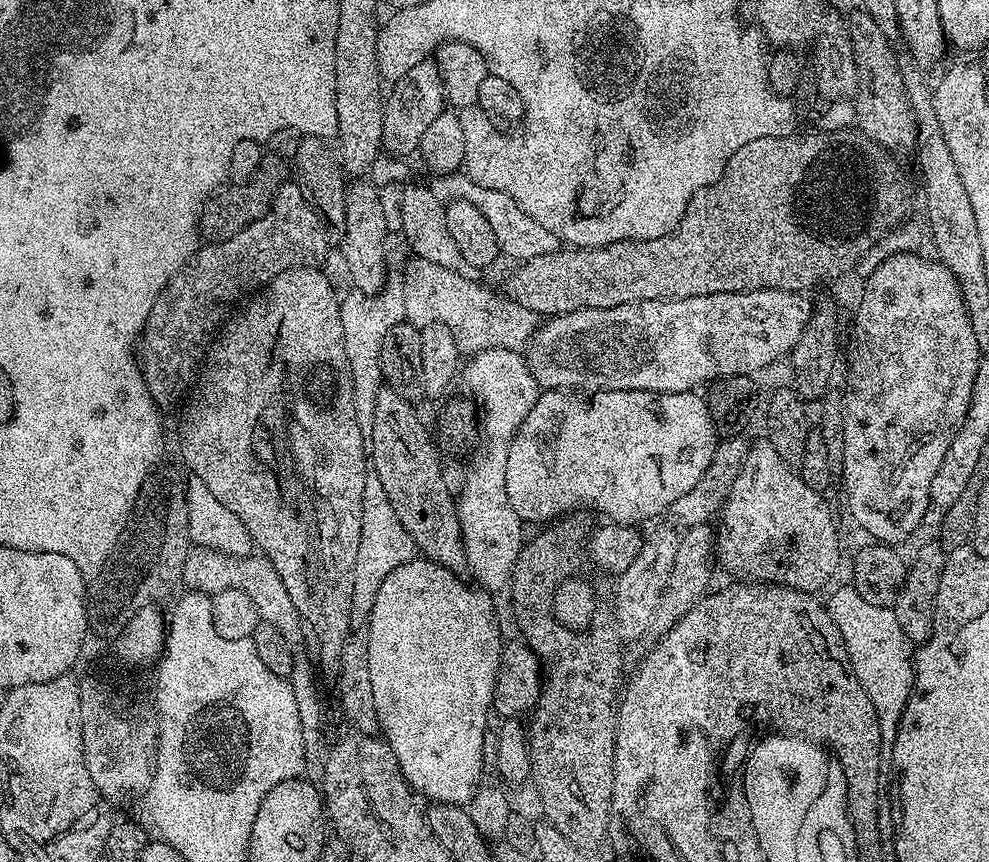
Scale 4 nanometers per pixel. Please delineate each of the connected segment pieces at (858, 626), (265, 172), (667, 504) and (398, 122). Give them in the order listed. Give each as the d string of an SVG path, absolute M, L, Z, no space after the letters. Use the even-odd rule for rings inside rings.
M844 582L841 588L831 589L832 597L826 600L826 607L834 626L838 626L838 634L842 634L842 642L848 651L848 657L852 663L854 674L858 682L862 682L862 690L870 694L870 702L878 714L880 723L880 759L890 762L894 758L894 738L896 727L906 710L906 702L912 693L912 673L914 671L914 645L911 640L902 634L902 626L898 626L898 618L892 608L873 606L865 602L862 594L853 588L851 583Z
M265 154L256 173L244 184L229 183L221 187L211 200L207 200L200 215L200 234L205 241L221 244L238 234L250 222L262 218L272 206L272 200L284 184L289 183L290 168L286 160ZM288 166L288 168L287 168Z
M544 390L541 391L539 398L534 402L534 407L530 409L530 414L526 414L526 422L522 422L522 426L518 426L518 430L514 434L512 439L512 445L508 451L508 457L506 458L506 498L510 498L510 506L514 506L514 510L520 516L521 521L529 522L533 520L534 523L543 525L545 522L556 522L564 516L567 512L580 512L585 508L588 512L601 512L604 515L605 521L613 524L630 524L633 526L640 526L643 520L652 520L655 516L660 516L663 512L667 513L675 504L678 498L682 498L682 494L687 494L689 490L694 490L694 486L698 486L698 482L702 478L702 474L706 474L706 470L710 466L710 462L714 458L716 453L716 446L718 443L718 433L714 422L710 418L710 410L708 409L707 399L699 391L693 390L690 392L635 392L634 390L622 390L621 392L597 392L595 395L588 398L577 398L575 395L569 394L564 390Z
M428 58L419 59L415 66L405 69L401 76L402 79L384 100L382 147L389 155L405 158L404 156L410 153L413 155L419 149L427 127L445 111L446 101L440 68L435 61Z

